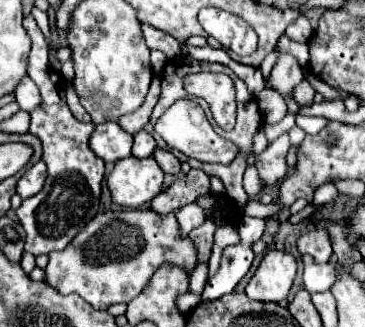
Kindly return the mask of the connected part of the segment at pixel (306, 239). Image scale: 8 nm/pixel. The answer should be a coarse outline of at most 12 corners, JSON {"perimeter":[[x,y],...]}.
{"perimeter":[[313,229],[299,237],[299,253],[317,263],[333,257],[327,229]]}

